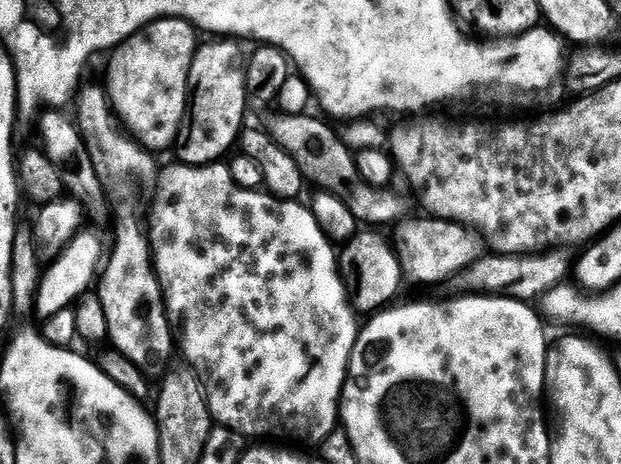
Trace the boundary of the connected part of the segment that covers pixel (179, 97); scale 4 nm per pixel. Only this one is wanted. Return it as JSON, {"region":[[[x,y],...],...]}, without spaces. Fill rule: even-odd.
{"region":[[[166,16],[163,20],[155,20],[148,24],[140,32],[135,32],[132,37],[120,45],[116,56],[116,85],[110,89],[114,108],[125,120],[132,120],[136,127],[135,135],[149,149],[164,148],[180,132],[180,123],[190,112],[190,86],[188,90],[188,79],[193,79],[192,64],[196,61],[196,32],[198,28],[192,20],[183,16]]]}

